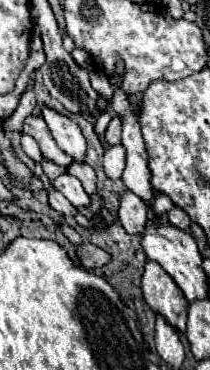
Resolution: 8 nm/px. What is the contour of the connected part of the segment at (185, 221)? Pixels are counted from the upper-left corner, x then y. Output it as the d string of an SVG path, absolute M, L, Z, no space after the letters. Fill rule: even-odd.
M174 206L174 208L168 212L168 222L170 222L172 226L176 226L176 228L182 228L184 232L188 232L188 230L190 230L190 224L192 224L192 220L188 218L188 214L186 214L182 208L178 208L178 206Z

